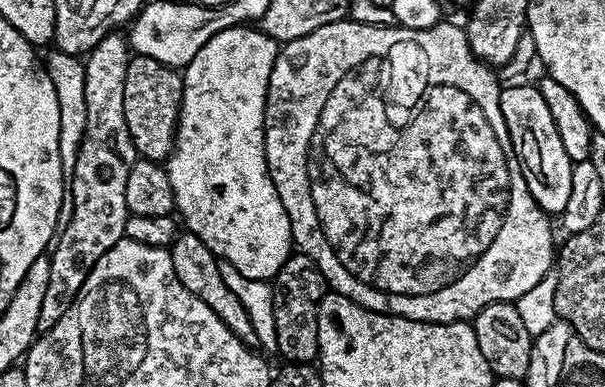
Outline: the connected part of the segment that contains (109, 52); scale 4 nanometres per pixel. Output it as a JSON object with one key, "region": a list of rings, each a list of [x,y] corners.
{"region":[[[114,32],[105,34],[103,40],[99,40],[99,44],[95,44],[95,48],[83,58],[87,128],[75,160],[75,172],[67,182],[67,213],[71,216],[71,224],[56,235],[55,245],[49,254],[50,280],[38,322],[38,331],[41,332],[55,328],[55,324],[67,316],[99,256],[115,248],[115,244],[125,237],[125,225],[130,213],[124,191],[127,176],[139,157],[123,116],[123,84],[127,80],[130,57],[131,47],[126,35]]]}

